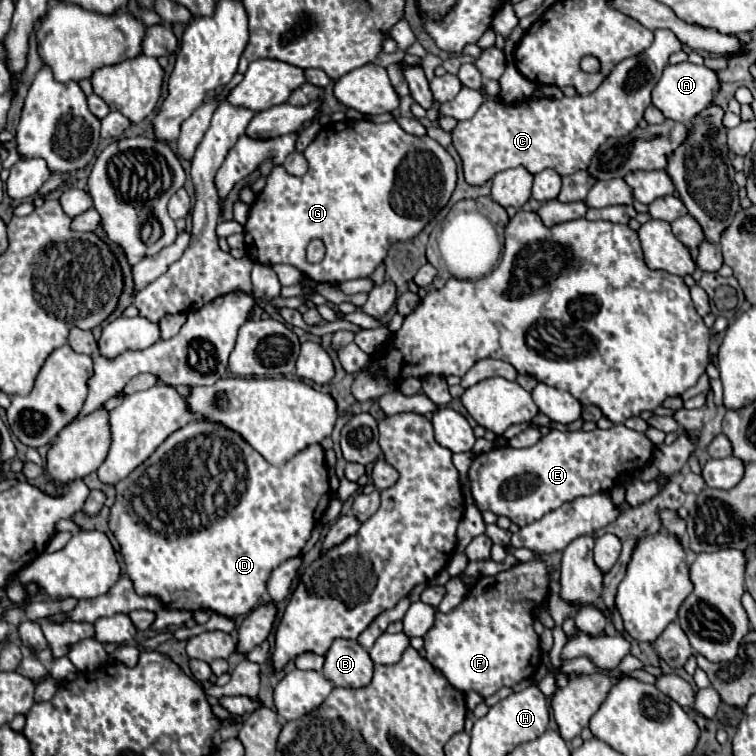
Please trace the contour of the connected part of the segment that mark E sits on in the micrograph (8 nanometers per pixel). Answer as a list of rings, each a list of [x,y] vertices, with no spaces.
[[[613,425],[611,429],[593,429],[593,431],[557,431],[551,429],[545,437],[539,439],[533,447],[513,449],[513,447],[495,447],[487,453],[475,455],[469,467],[469,489],[481,511],[493,511],[495,515],[509,517],[515,525],[525,527],[527,523],[541,519],[545,511],[557,509],[561,503],[567,503],[581,495],[593,495],[601,491],[611,491],[619,477],[625,473],[633,473],[649,465],[653,459],[653,443],[645,437],[645,433],[627,429],[625,425]]]

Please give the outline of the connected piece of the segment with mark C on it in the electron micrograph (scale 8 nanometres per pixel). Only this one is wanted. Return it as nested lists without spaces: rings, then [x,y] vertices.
[[[657,29],[651,49],[643,51],[641,55],[623,59],[613,69],[613,73],[589,95],[575,95],[563,99],[525,99],[517,105],[505,105],[501,99],[491,97],[485,99],[485,103],[471,119],[459,121],[453,129],[453,145],[463,159],[467,183],[483,185],[495,173],[519,165],[523,165],[533,175],[543,169],[555,169],[559,175],[571,175],[575,171],[587,169],[587,163],[591,163],[591,155],[595,155],[603,141],[607,141],[609,137],[623,137],[631,133],[643,119],[645,109],[651,105],[651,87],[655,87],[659,75],[663,73],[663,67],[669,61],[669,55],[675,51],[681,51],[681,41],[675,37],[675,33],[669,29]]]

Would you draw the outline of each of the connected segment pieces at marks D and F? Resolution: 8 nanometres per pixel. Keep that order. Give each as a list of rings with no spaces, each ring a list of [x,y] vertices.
[[[191,419],[185,427],[181,427],[173,435],[169,435],[163,441],[163,445],[159,445],[155,449],[155,453],[145,463],[141,463],[133,473],[129,473],[123,481],[119,481],[115,485],[115,491],[117,491],[115,503],[109,509],[109,529],[113,531],[115,539],[121,545],[121,553],[123,553],[123,559],[127,565],[127,575],[133,581],[135,593],[141,597],[147,597],[147,595],[157,597],[165,609],[181,609],[181,611],[205,609],[205,611],[215,611],[215,613],[229,617],[229,619],[247,615],[251,609],[255,609],[263,601],[269,601],[267,579],[269,579],[271,571],[279,563],[301,553],[307,539],[311,537],[315,523],[321,519],[321,503],[323,503],[323,513],[325,513],[329,499],[331,499],[329,475],[327,475],[327,465],[323,459],[323,447],[321,445],[307,445],[287,465],[275,467],[275,465],[267,463],[255,449],[251,449],[241,439],[241,435],[235,435],[233,431],[229,431],[225,427],[219,427],[219,423],[203,423],[203,419]]]
[[[561,551],[541,555],[537,553],[533,561],[519,561],[517,565],[497,573],[495,577],[479,577],[465,599],[453,611],[435,611],[435,623],[423,637],[425,657],[429,657],[429,663],[439,669],[457,691],[475,691],[483,699],[491,697],[501,687],[513,687],[519,681],[533,677],[541,665],[541,649],[539,637],[533,629],[533,615],[543,605],[549,583],[559,581],[559,567]]]

